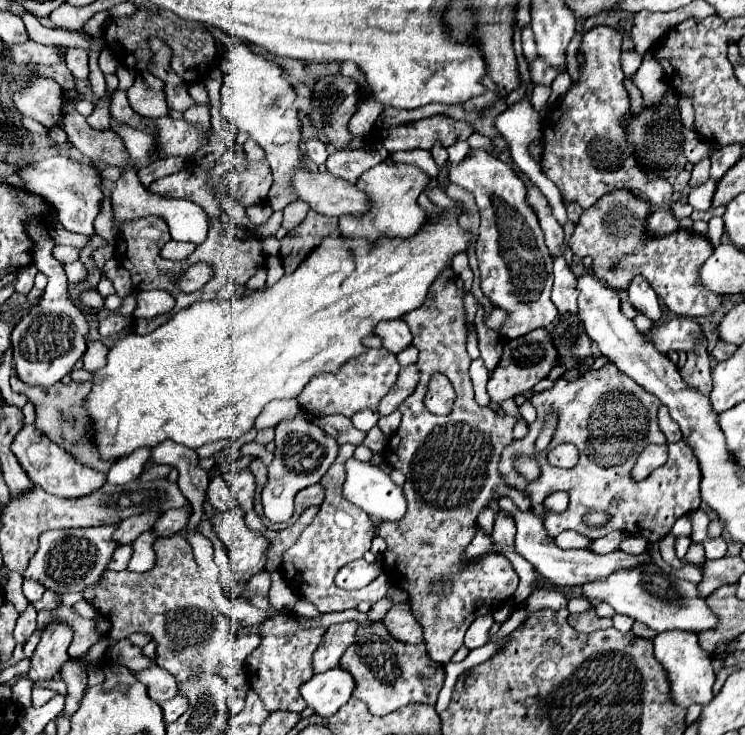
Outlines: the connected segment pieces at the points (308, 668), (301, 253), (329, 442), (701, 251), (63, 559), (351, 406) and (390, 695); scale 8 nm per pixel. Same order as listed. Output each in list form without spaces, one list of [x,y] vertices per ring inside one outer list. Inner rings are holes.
[[[274,611],[262,623],[242,625],[242,623],[234,621],[234,627],[238,631],[250,631],[250,629],[260,631],[260,645],[246,659],[246,665],[250,667],[250,679],[248,679],[250,687],[254,687],[254,691],[260,695],[264,707],[268,711],[282,709],[282,711],[296,711],[296,713],[306,709],[306,703],[302,701],[302,695],[300,695],[300,687],[314,675],[310,657],[312,657],[314,649],[318,647],[320,637],[326,631],[326,627],[306,629],[296,621],[294,615],[288,616],[286,613],[278,613],[278,611]]]
[[[308,211],[306,219],[280,239],[280,259],[284,271],[292,273],[300,265],[302,257],[306,257],[306,253],[310,253],[310,249],[314,249],[314,245],[318,245],[318,241],[326,235],[328,237],[340,235],[338,219],[322,217],[316,211]]]
[[[296,415],[294,419],[280,421],[274,427],[274,431],[276,431],[274,437],[276,449],[274,449],[274,461],[268,467],[268,485],[262,493],[262,505],[264,505],[264,515],[272,523],[284,523],[290,521],[290,517],[294,515],[296,491],[320,481],[320,477],[330,469],[330,465],[336,459],[338,443],[306,415]]]
[[[628,191],[608,193],[580,215],[568,245],[574,255],[592,257],[594,275],[610,287],[626,289],[630,279],[636,273],[642,273],[672,313],[692,319],[708,317],[722,305],[722,295],[708,291],[700,281],[700,269],[706,263],[706,255],[712,255],[710,241],[684,229],[678,229],[662,239],[650,239],[644,233],[644,219],[648,215],[650,205],[644,199]]]
[[[98,525],[86,529],[66,529],[66,531],[46,531],[40,535],[38,551],[28,561],[24,579],[32,579],[42,583],[46,589],[54,593],[82,593],[86,587],[98,583],[108,569],[108,563],[116,551],[114,531],[118,525]]]
[[[368,349],[362,357],[358,357],[358,361],[350,361],[346,369],[338,373],[320,373],[318,377],[312,377],[310,385],[302,389],[296,401],[304,411],[308,411],[314,417],[336,415],[336,413],[352,417],[358,411],[366,411],[366,409],[378,411],[382,397],[396,383],[398,371],[400,371],[400,363],[394,353],[388,353],[386,349]]]
[[[382,621],[370,625],[358,625],[358,641],[352,643],[340,659],[340,667],[346,669],[354,681],[354,697],[362,699],[370,713],[386,715],[410,703],[434,705],[442,689],[442,665],[430,661],[424,643],[410,645],[394,639]]]

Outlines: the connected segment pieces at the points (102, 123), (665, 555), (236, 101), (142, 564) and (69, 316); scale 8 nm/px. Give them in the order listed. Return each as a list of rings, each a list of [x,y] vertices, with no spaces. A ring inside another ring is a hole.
[[[104,101],[96,105],[94,113],[88,117],[88,123],[90,123],[90,127],[92,127],[92,129],[100,129],[100,131],[110,129],[110,113],[108,113],[108,109],[106,109],[106,103],[104,103]]]
[[[666,535],[662,541],[660,541],[660,553],[662,553],[662,559],[668,561],[672,567],[682,567],[684,563],[676,557],[674,553],[674,547],[672,547],[672,537]]]
[[[216,31],[216,39],[218,39],[218,47],[222,51],[222,69],[224,69],[224,85],[222,85],[222,115],[234,123],[238,129],[248,131],[250,137],[254,137],[254,141],[266,151],[266,159],[270,163],[272,169],[273,184],[266,198],[266,203],[270,205],[273,211],[281,211],[288,205],[288,201],[294,201],[294,193],[292,193],[292,173],[294,167],[302,167],[300,161],[300,121],[298,121],[298,113],[294,107],[294,99],[296,93],[292,89],[292,85],[282,77],[282,69],[274,63],[270,63],[266,57],[252,53],[242,41],[238,41],[236,37],[224,35],[222,31]]]
[[[146,531],[142,533],[136,541],[134,541],[134,555],[128,563],[128,569],[130,571],[138,571],[138,573],[144,573],[148,571],[156,561],[154,551],[152,551],[152,543],[156,541],[158,537],[154,535],[154,531]]]
[[[30,217],[26,221],[26,233],[34,243],[32,257],[34,265],[38,271],[42,271],[48,277],[48,285],[44,289],[42,301],[38,307],[34,307],[26,317],[22,317],[14,331],[12,331],[12,347],[14,347],[14,369],[20,381],[26,385],[42,385],[50,387],[58,383],[74,363],[84,355],[86,351],[86,333],[88,333],[88,323],[84,313],[74,305],[72,297],[68,295],[68,279],[62,269],[62,263],[54,259],[52,249],[54,241],[48,235],[46,225],[38,217]]]

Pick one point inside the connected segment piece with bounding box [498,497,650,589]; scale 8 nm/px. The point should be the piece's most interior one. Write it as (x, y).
(563, 568)

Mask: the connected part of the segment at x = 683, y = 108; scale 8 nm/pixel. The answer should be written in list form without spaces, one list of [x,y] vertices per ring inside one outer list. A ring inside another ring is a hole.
[[[678,95],[678,105],[680,105],[680,113],[682,113],[682,123],[686,127],[692,127],[694,123],[694,107],[692,107],[692,99],[688,95]]]

